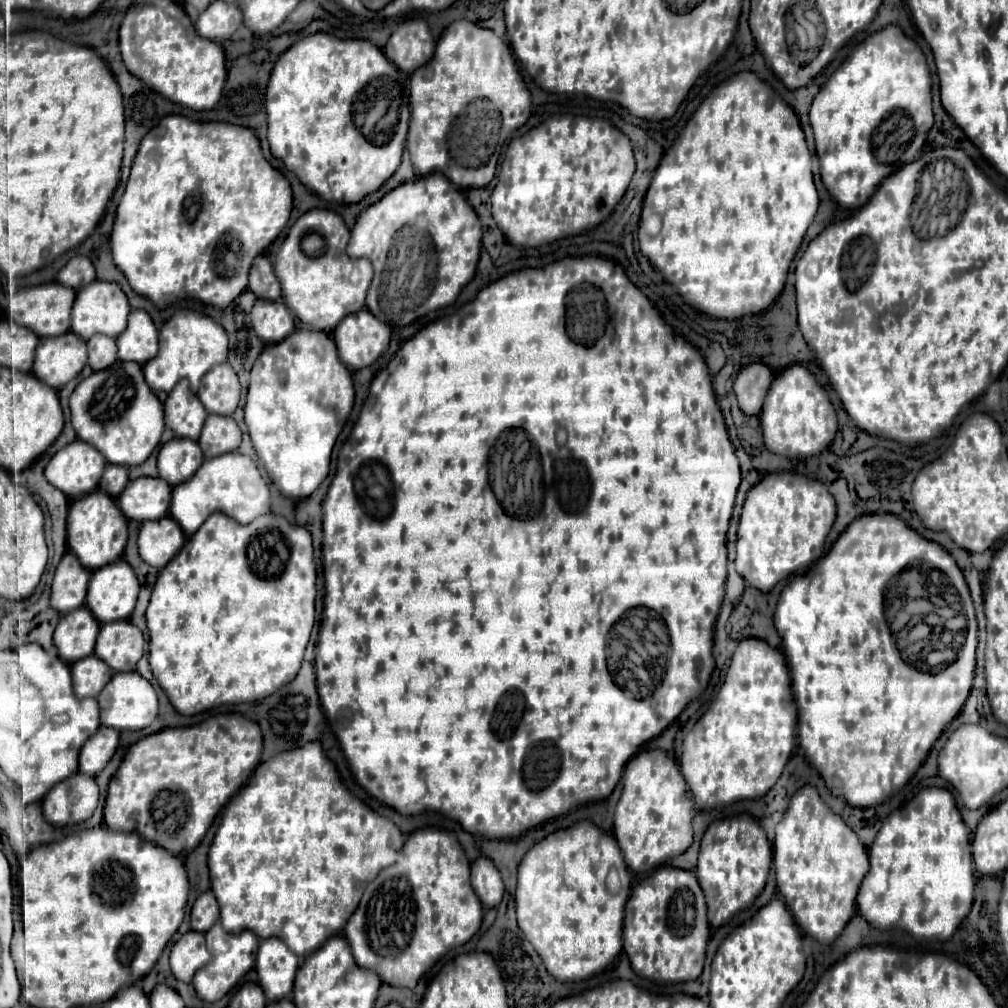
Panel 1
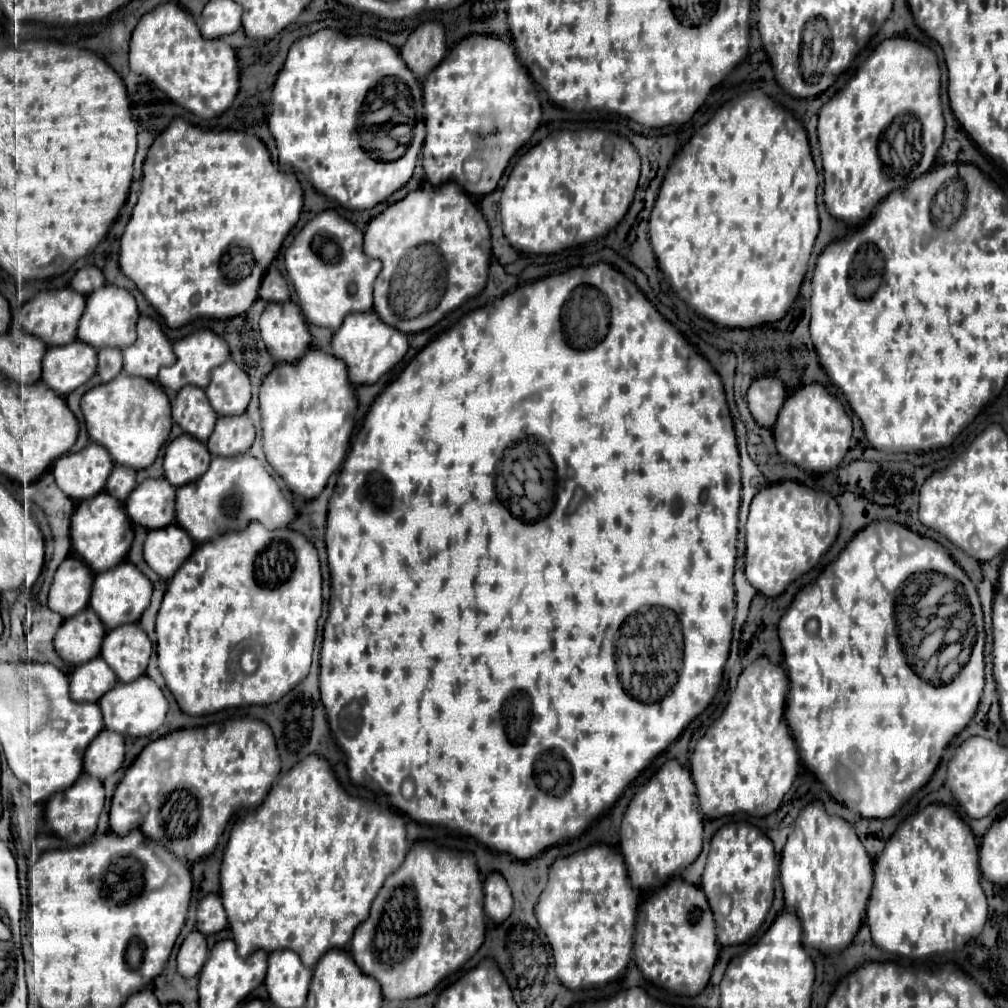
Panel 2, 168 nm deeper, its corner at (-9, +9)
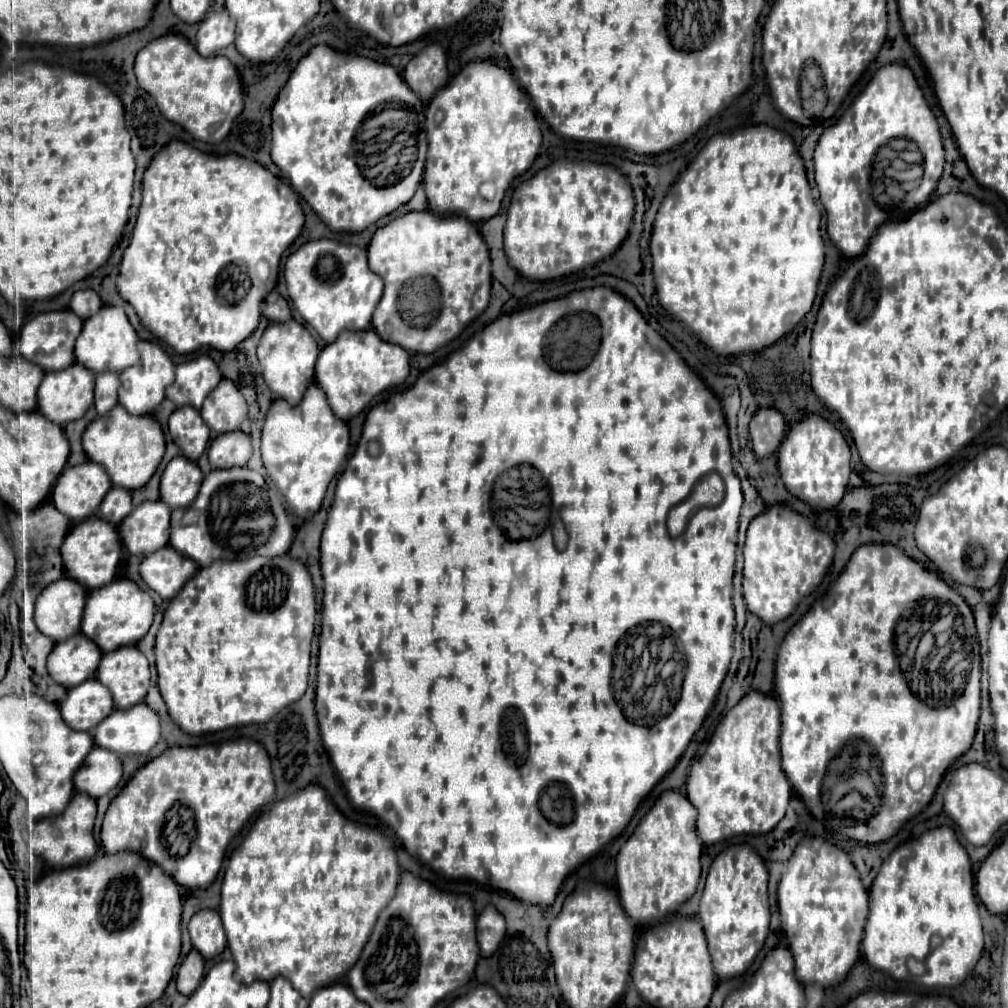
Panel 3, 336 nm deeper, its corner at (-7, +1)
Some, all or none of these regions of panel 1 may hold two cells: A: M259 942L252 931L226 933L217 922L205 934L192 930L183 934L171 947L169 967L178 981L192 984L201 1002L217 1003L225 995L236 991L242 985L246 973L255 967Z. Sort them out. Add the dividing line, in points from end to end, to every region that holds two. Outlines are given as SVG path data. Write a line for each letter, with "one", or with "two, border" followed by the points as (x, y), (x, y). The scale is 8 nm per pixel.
A: two, border (205, 934), (205, 946), (211, 959), (193, 976), (191, 983)

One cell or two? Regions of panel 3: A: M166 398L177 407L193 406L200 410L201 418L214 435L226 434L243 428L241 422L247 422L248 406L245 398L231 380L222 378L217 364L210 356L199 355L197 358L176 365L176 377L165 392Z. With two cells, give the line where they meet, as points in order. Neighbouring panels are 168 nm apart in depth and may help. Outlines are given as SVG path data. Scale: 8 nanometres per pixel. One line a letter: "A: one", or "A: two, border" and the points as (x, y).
A: two, border (222, 378), (202, 402), (200, 409)

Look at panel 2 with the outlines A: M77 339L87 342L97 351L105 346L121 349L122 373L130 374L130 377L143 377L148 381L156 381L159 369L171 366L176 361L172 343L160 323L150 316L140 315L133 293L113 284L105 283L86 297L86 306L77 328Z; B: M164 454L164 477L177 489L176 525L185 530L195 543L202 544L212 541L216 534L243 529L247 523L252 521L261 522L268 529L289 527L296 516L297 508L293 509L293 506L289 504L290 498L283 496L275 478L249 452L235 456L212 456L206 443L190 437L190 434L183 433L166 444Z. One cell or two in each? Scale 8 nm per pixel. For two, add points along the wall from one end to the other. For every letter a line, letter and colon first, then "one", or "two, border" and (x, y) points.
A: two, border (140, 315), (135, 324), (136, 338), (123, 350)
B: two, border (212, 456), (206, 469), (200, 476), (175, 488)

